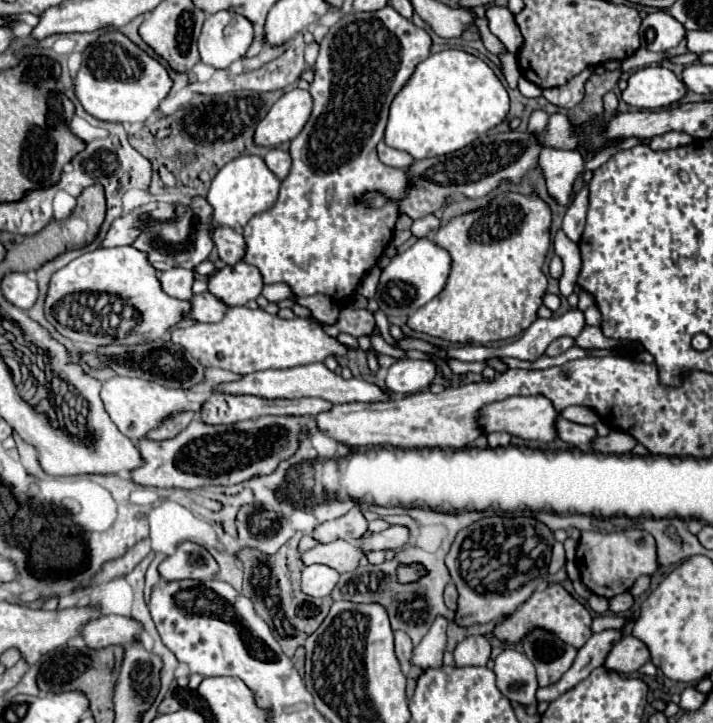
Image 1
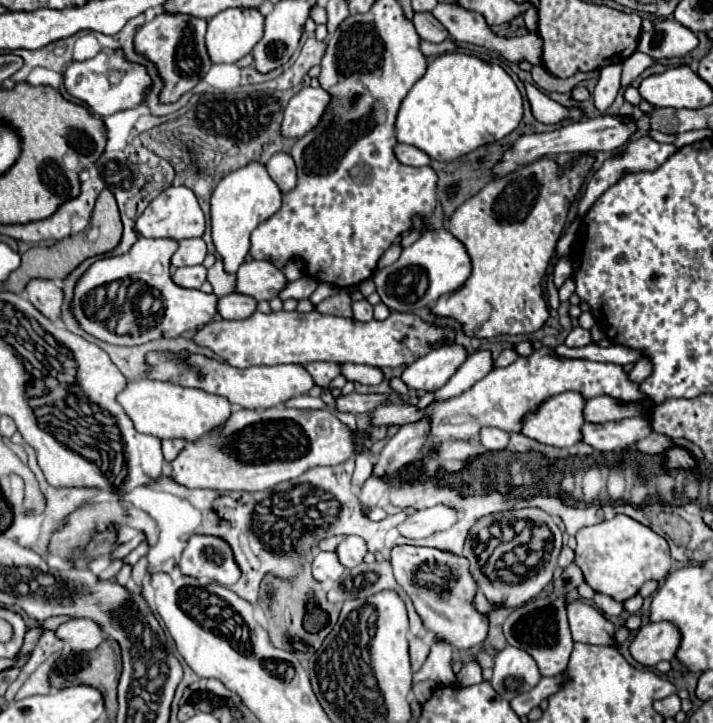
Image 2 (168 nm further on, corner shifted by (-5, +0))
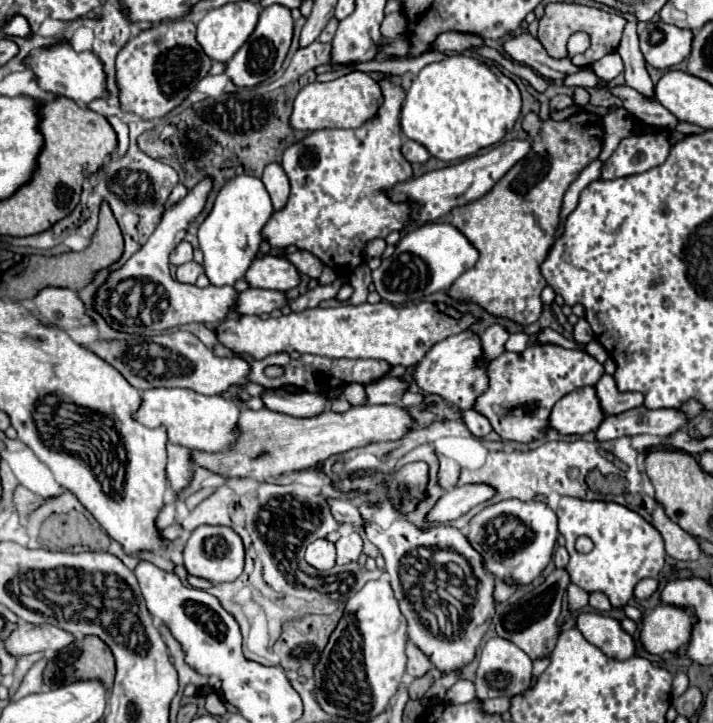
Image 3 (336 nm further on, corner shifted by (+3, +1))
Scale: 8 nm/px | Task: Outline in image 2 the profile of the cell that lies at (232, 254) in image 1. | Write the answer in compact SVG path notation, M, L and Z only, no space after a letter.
M168 187L134 221L134 231L140 237L178 241L178 239L188 239L188 237L202 237L204 231L206 231L206 221L204 221L204 213L200 211L200 205L196 201L196 195L192 193L192 189L188 189L188 187Z

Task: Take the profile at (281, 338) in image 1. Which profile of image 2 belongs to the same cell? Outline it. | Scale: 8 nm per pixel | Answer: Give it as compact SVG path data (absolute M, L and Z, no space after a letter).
M318 311L310 313L252 313L240 321L214 319L194 333L194 343L212 349L220 359L236 369L246 369L252 365L282 365L282 363L360 363L372 367L400 367L416 361L430 351L430 343L452 339L450 329L436 329L424 323L418 315L392 311L386 321L360 323L356 319L344 319L334 315L322 315Z

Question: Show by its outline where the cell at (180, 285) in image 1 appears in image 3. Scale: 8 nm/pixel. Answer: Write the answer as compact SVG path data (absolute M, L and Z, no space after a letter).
M186 262L182 266L178 266L178 272L176 272L176 278L178 282L186 282L186 284L194 284L196 278L204 272L204 268L196 262Z

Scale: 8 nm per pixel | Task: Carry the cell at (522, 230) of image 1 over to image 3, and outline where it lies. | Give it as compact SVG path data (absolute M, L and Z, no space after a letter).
M586 110L560 122L540 120L536 112L528 112L522 128L532 140L530 152L486 196L452 210L452 224L478 248L480 258L452 284L450 296L476 302L494 316L508 316L526 326L542 314L540 292L546 280L540 276L540 264L554 244L562 198L578 174L598 158L604 130L600 116Z

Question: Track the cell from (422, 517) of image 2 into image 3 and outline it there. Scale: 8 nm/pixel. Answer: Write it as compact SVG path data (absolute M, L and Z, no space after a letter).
M490 484L456 486L438 500L438 504L428 514L428 520L430 522L442 522L442 524L452 522L452 520L464 516L476 504L490 500L494 494L496 494L496 490Z

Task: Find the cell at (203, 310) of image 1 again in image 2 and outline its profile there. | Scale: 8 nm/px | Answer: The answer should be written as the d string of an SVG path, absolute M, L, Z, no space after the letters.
M230 293L218 299L216 309L222 319L244 319L256 311L256 301L248 295Z

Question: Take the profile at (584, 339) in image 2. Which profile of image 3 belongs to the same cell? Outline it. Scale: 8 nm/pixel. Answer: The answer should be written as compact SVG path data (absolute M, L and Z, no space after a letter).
M580 318L578 324L574 326L574 340L580 342L580 344L588 344L590 340L594 340L594 332L584 318Z

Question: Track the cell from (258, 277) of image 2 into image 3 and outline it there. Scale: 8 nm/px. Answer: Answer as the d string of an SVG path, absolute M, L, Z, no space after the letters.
M264 256L252 262L252 266L246 272L246 280L252 288L290 290L300 284L300 272L286 258Z

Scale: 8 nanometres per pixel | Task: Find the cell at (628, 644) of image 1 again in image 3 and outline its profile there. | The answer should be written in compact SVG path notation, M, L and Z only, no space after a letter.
M660 604L642 620L642 646L650 654L676 652L680 646L688 644L694 624L696 614L692 608Z

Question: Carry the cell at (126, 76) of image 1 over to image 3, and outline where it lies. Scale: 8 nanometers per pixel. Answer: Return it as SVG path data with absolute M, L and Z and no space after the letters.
M60 40L52 46L40 48L38 54L30 54L24 58L24 64L34 72L36 82L42 90L54 92L58 96L66 96L74 102L88 104L94 98L106 98L106 74L102 64L94 58L92 52L76 52L68 40Z

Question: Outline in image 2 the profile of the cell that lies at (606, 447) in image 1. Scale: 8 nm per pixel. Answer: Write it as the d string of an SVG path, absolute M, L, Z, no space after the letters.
M650 433L648 437L634 443L634 449L640 453L664 453L672 445L672 439L660 437L660 433Z

